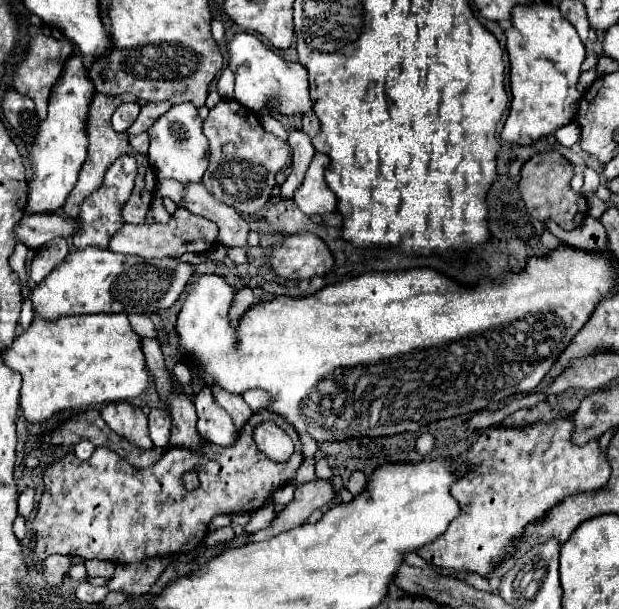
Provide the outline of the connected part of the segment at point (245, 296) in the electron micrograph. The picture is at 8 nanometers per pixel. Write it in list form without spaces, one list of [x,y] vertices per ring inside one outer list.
[[[245,286],[243,290],[239,290],[239,294],[235,296],[235,302],[231,306],[231,312],[229,312],[231,324],[237,324],[239,316],[253,304],[253,300],[255,300],[255,294],[253,294],[253,288],[251,286]]]

